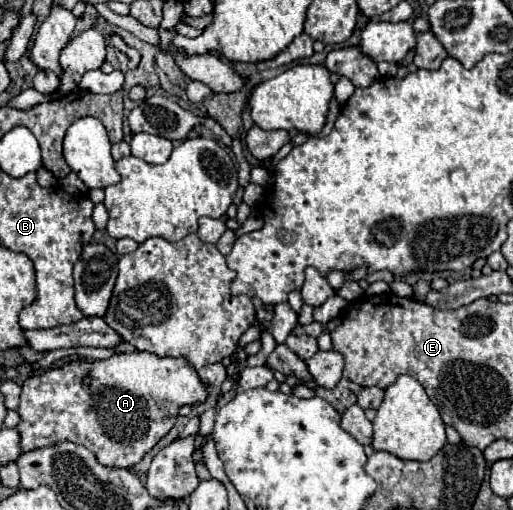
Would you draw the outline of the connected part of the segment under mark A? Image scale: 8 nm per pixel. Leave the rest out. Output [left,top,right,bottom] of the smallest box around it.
[16,350,206,468]

